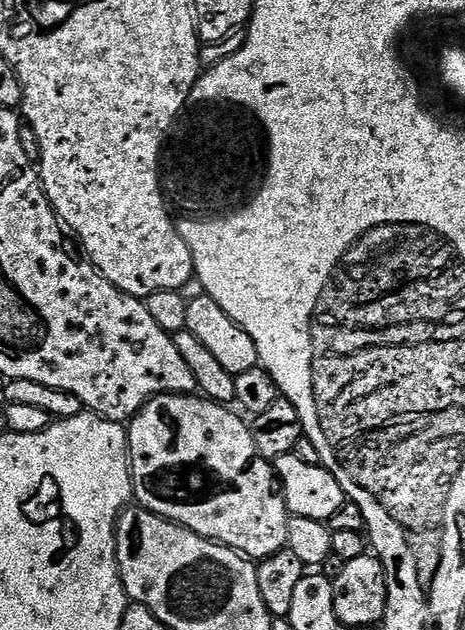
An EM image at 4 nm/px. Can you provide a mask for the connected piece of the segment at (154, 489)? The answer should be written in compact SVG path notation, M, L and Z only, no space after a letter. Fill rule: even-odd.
M200 394L151 398L127 424L129 471L133 474L133 494L140 507L260 562L285 548L291 513L279 491L274 465L255 450L252 427L240 418L232 407L207 400Z

